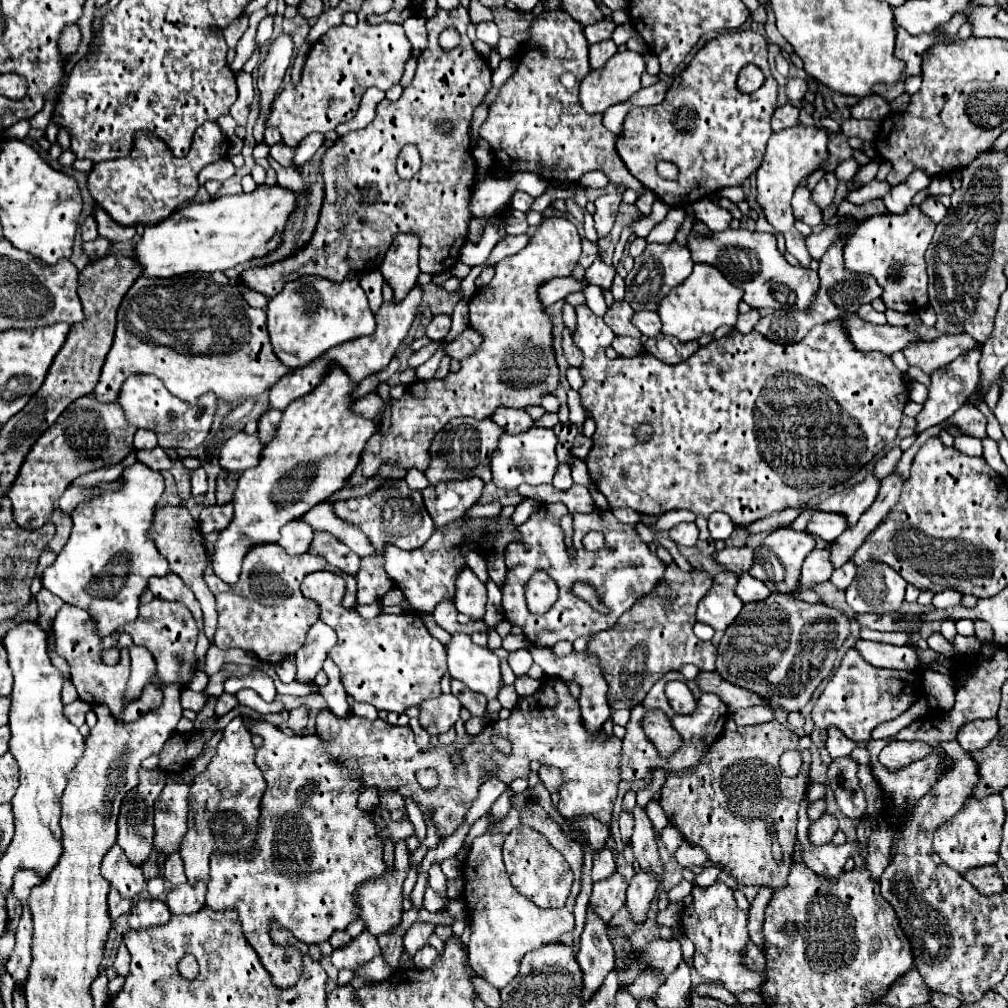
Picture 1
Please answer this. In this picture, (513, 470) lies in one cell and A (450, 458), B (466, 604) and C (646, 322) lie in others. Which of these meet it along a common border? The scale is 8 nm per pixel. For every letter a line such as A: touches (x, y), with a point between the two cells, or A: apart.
A: touches (491, 457)
B: apart
C: apart

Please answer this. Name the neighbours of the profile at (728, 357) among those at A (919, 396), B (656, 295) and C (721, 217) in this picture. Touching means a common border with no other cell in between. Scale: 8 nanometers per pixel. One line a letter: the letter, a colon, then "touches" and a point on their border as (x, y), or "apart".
A: touches (908, 392)
B: apart
C: apart

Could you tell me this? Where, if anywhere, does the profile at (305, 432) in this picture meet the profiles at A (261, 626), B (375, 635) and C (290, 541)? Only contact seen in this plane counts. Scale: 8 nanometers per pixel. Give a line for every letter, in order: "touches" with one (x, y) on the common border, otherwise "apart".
A: touches (241, 565)
B: apart
C: touches (282, 527)

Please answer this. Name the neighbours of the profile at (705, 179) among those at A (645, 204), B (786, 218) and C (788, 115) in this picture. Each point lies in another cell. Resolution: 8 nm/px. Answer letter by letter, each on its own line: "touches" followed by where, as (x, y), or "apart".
A: touches (651, 190)
B: touches (765, 151)
C: touches (771, 118)

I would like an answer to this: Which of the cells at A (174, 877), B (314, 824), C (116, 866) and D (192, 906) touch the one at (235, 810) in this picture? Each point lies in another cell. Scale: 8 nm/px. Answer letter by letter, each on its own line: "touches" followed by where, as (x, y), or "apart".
A: touches (183, 866)
B: touches (258, 821)
C: apart
D: touches (197, 882)

